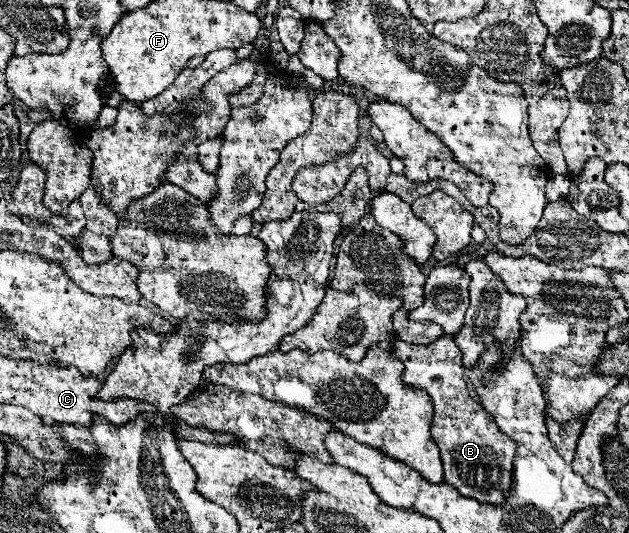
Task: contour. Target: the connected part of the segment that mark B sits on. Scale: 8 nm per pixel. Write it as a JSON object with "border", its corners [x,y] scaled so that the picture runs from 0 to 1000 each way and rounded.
{"border":[[[704,627],[679,649],[647,645],[628,634],[622,660],[644,687],[641,717],[676,732],[688,750],[692,777],[685,792],[685,818],[701,844],[707,904],[723,912],[730,927],[755,934],[768,946],[797,946],[812,916],[819,833],[790,803],[784,780],[749,747],[739,720],[733,657],[723,649],[720,634]]]}

